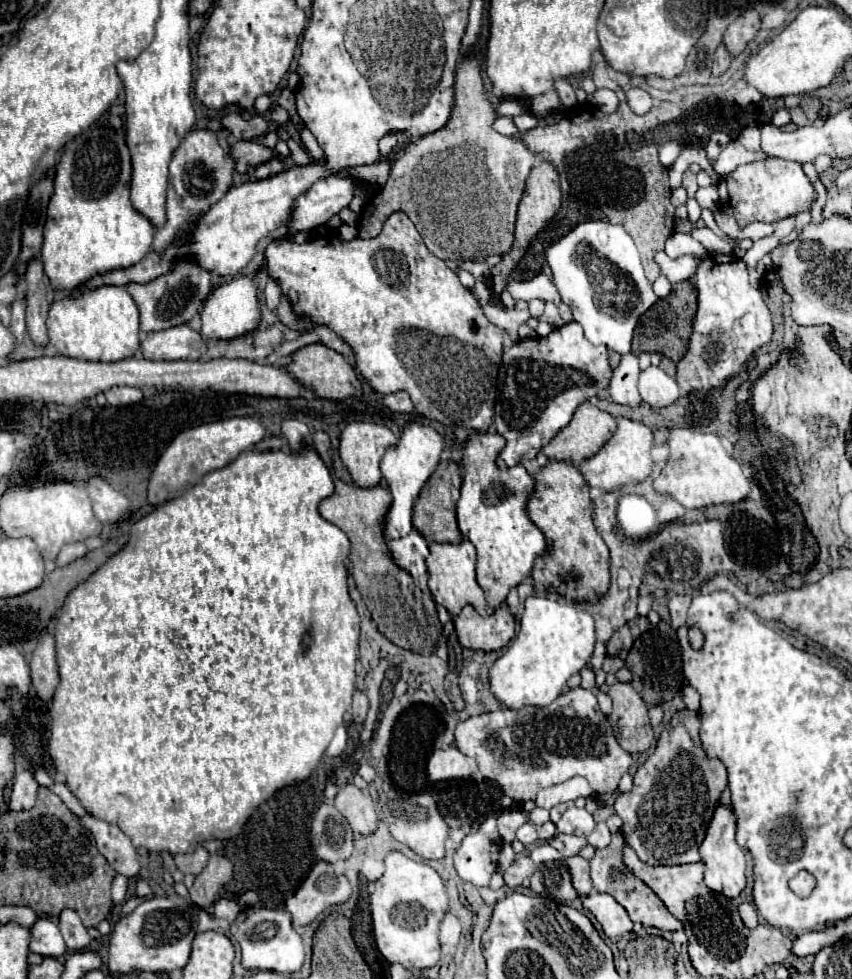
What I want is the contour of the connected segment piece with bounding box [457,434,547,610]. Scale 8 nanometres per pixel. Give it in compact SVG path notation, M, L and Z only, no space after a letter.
M475 434L465 442L465 454L461 458L463 464L463 486L461 486L461 498L457 502L457 522L465 538L473 542L477 548L477 582L485 592L487 604L491 610L497 610L501 602L507 598L509 590L513 586L519 586L523 578L531 576L535 558L545 554L547 542L543 532L531 522L525 506L535 490L535 480L527 470L521 472L503 472L497 466L497 456L505 446L505 438L499 434Z

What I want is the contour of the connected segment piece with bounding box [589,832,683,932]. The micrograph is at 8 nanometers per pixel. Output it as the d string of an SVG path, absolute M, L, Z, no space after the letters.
M613 832L611 844L605 846L605 848L595 850L595 856L589 860L591 880L593 880L595 890L611 894L627 910L631 920L643 924L645 928L659 928L659 930L671 930L671 932L673 930L683 930L683 924L669 910L665 910L665 904L657 898L657 894L645 882L641 882L629 868L625 868L623 854L621 854L623 846L625 846L625 840L623 840L621 832Z

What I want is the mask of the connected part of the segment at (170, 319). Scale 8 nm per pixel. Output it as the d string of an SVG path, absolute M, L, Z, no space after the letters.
M179 262L169 274L155 278L149 284L127 284L127 292L131 294L131 298L135 300L137 308L139 308L139 320L141 320L141 330L143 332L157 332L157 330L165 330L165 328L173 328L173 326L181 326L187 324L203 306L203 300L209 296L211 292L211 272L199 268L195 262Z

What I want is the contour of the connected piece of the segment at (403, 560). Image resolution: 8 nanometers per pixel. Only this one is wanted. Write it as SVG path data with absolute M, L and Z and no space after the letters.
M415 528L405 538L389 540L389 550L391 550L391 556L393 556L395 564L401 566L405 572L409 572L413 578L427 572L425 554L417 546L427 546L427 540Z

